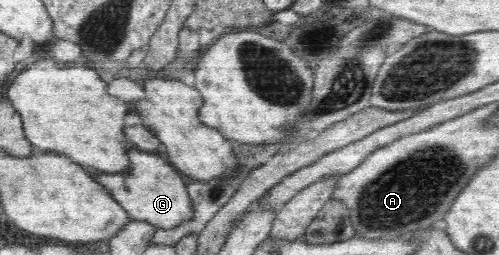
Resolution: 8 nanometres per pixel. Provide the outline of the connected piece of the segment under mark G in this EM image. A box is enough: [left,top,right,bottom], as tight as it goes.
[87,148,194,229]

